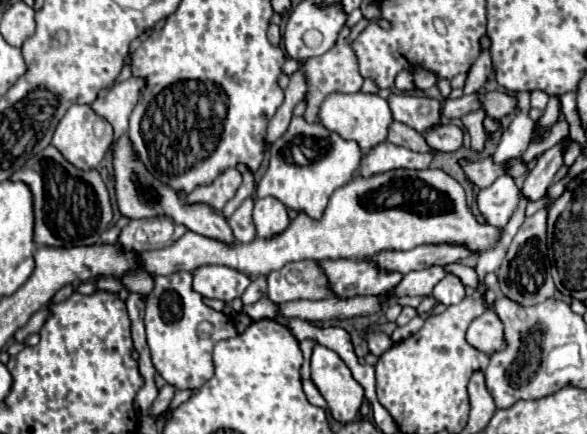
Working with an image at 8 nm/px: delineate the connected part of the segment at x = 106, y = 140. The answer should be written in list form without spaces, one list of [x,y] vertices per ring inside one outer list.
[[[72,104],[56,126],[52,146],[56,146],[64,154],[64,158],[68,158],[68,162],[72,162],[74,166],[88,170],[100,164],[100,160],[104,158],[106,150],[112,144],[112,138],[114,138],[114,132],[112,132],[110,122],[98,116],[90,104]]]

